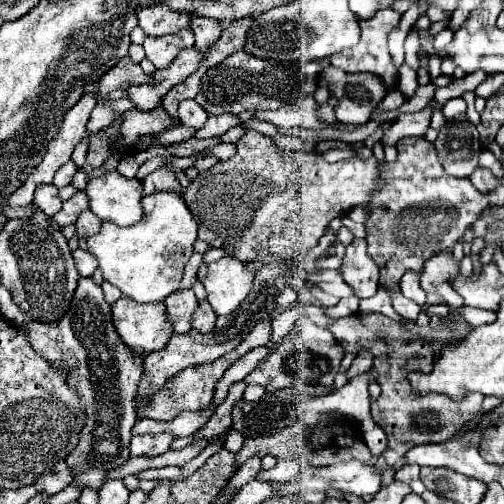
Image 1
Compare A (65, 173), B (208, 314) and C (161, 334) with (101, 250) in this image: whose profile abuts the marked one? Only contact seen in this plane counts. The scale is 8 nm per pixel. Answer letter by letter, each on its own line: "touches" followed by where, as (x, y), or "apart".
A: apart
B: apart
C: touches (141, 302)

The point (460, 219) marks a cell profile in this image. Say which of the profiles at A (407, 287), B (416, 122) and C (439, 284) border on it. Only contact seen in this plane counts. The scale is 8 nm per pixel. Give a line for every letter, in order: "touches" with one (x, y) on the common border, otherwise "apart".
A: touches (404, 273)
B: touches (408, 136)
C: touches (433, 254)

